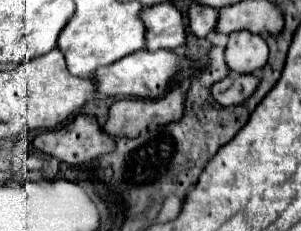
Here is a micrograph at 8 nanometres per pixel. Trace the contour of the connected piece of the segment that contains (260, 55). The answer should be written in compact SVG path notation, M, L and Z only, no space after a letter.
M248 30L232 32L226 44L226 64L234 74L252 74L264 68L268 46L262 36Z

